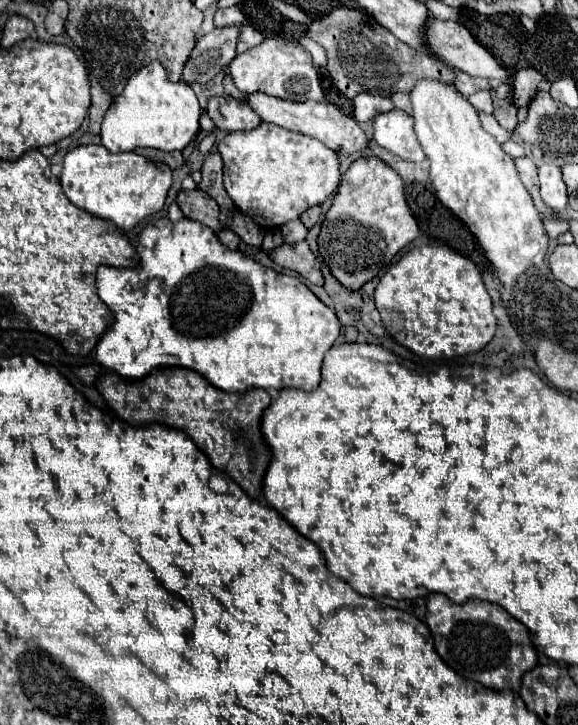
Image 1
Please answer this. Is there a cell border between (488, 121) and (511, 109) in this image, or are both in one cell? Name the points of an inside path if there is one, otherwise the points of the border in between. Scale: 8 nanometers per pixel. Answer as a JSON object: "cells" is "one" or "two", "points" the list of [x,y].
{"cells":"two","points":[[493,114],[496,121],[501,125],[501,127],[506,129],[506,131],[510,131]]}

